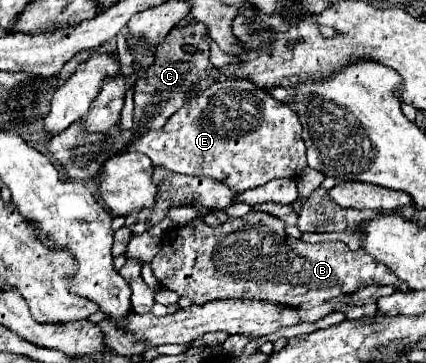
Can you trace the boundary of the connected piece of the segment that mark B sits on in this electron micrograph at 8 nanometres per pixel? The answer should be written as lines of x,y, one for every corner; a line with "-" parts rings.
262,212
230,218
216,228
206,226
202,218
174,228
154,256
152,270
160,288
186,296
194,304
210,300
260,300
308,310
338,294
350,294
372,284
410,290
410,286
366,252
354,252
344,242
306,244
290,238
280,218

